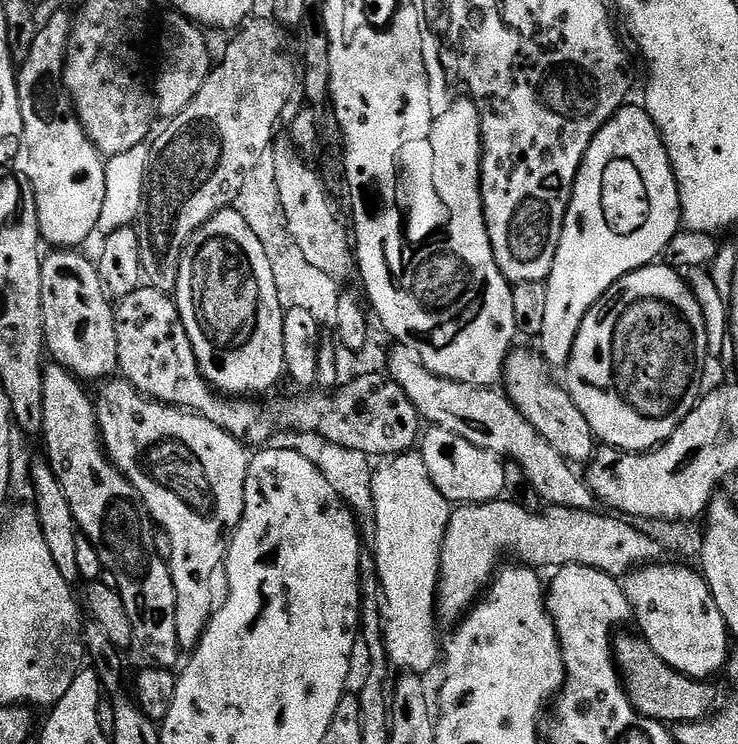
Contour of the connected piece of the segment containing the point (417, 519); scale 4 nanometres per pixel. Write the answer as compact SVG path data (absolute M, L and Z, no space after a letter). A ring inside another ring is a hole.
M400 454L395 458L389 459L380 469L378 467L371 473L371 491L372 491L372 508L370 511L371 518L376 519L376 529L372 532L372 552L376 555L374 559L374 567L376 569L376 577L379 580L379 589L382 597L380 605L381 618L383 620L384 632L384 650L388 655L389 665L393 669L401 668L404 674L420 674L416 672L424 672L432 663L438 660L438 640L436 644L436 630L432 626L434 621L434 607L436 603L436 589L438 587L438 575L440 570L440 543L444 540L444 525L446 523L446 501L443 494L435 488L428 478L428 472L424 469L424 463L420 461L419 455L416 454Z

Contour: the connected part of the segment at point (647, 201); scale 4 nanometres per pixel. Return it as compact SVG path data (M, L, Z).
M632 102L625 103L594 134L580 169L576 171L576 180L572 183L568 212L564 215L564 224L555 241L554 262L544 284L546 308L538 337L538 352L543 363L548 366L567 365L576 331L580 329L580 322L589 309L623 276L659 261L664 248L681 228L679 192L664 144L660 141L660 132L643 107L636 105L635 108Z

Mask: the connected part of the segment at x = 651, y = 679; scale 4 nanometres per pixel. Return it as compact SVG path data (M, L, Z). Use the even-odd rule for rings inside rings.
M639 635L618 640L612 646L613 659L628 700L641 717L663 724L697 723L717 711L721 703L720 690L712 684L714 682L690 679L672 670L653 654L649 644Z

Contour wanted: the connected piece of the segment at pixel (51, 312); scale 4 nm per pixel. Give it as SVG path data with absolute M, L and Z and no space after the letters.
M76 250L49 253L40 265L40 326L44 330L45 349L50 356L52 352L55 363L81 381L103 381L118 368L113 305L102 294L100 276L91 259L79 256Z

